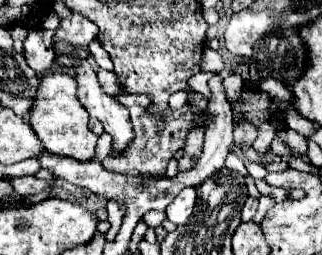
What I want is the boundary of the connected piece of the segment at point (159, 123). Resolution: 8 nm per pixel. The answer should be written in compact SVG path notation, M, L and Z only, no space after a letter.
M121 94L117 97L122 102L132 116L132 126L134 126L134 140L130 142L130 146L122 152L115 155L113 153L107 156L103 162L103 167L108 172L116 172L116 174L128 174L128 176L142 176L142 178L162 178L166 172L166 166L170 162L170 158L184 148L186 144L186 136L192 128L202 126L206 128L208 120L210 120L210 112L208 110L194 110L190 106L184 106L180 110L166 110L166 112L148 112L150 106L150 98L146 94Z

